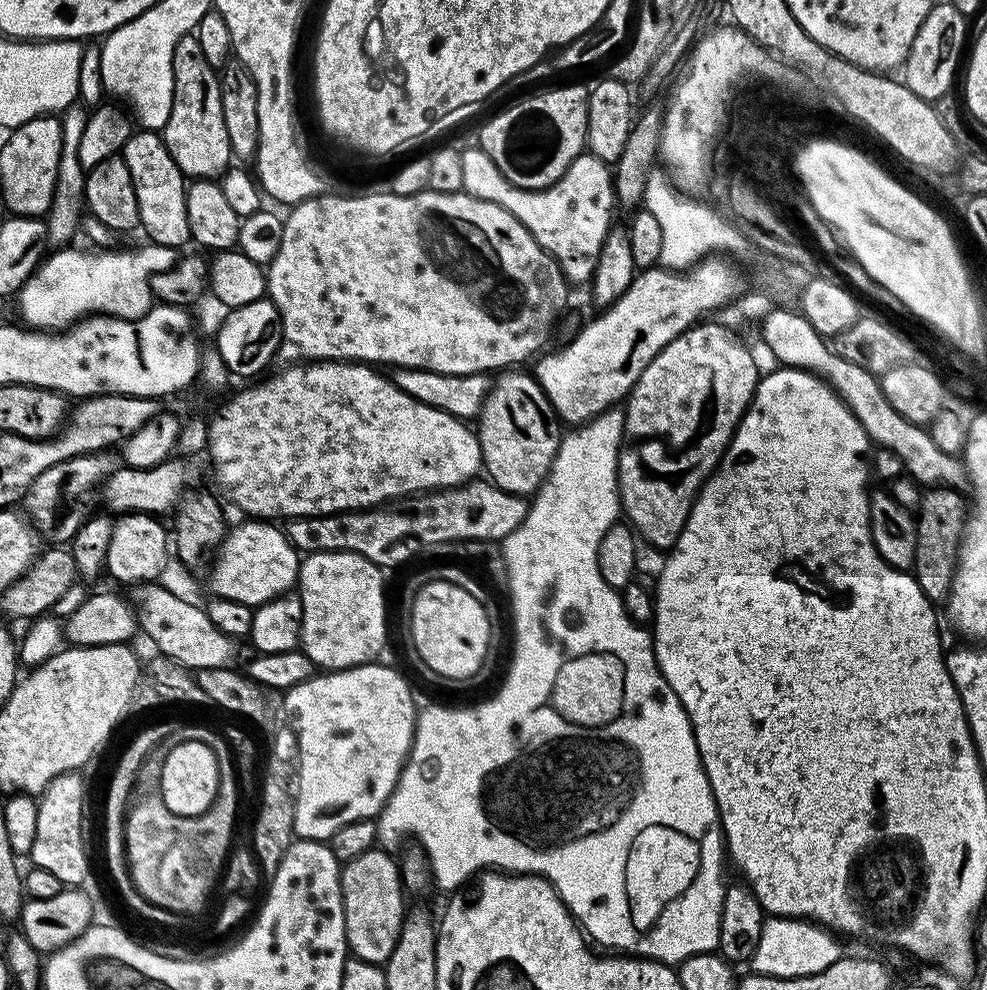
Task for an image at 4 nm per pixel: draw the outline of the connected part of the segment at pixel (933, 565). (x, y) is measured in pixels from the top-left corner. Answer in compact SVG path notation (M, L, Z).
M932 486L921 495L916 520L916 563L914 575L928 599L944 602L952 589L956 563L960 561L960 543L966 523L966 500L955 488Z

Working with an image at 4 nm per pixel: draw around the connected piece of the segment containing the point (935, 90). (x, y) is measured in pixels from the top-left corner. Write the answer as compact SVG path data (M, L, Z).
M937 2L930 10L930 14L926 14L922 26L918 26L918 34L914 34L914 42L910 42L908 56L902 65L902 83L918 98L937 102L936 100L942 99L951 90L956 67L959 64L961 67L962 57L966 52L964 24L966 17L958 14L958 10L951 2Z

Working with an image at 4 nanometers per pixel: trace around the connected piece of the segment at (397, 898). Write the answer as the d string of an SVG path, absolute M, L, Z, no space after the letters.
M373 850L358 854L358 858L347 861L341 867L340 889L344 899L344 929L349 949L369 964L387 964L406 919L402 872L396 869L395 862L384 852Z

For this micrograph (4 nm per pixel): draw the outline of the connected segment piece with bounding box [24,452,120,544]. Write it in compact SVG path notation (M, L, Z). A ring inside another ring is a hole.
M103 452L75 456L74 459L63 460L43 471L24 499L36 530L45 537L52 536L55 539L53 541L58 544L71 541L88 518L93 494L95 496L105 478L113 475L119 467L120 458L117 453Z

